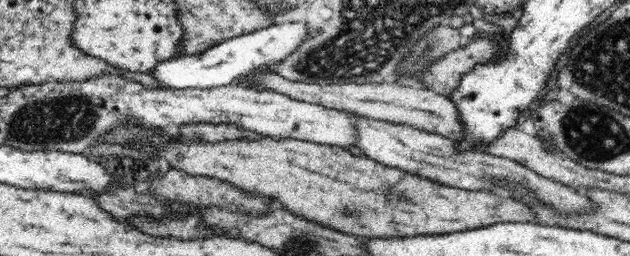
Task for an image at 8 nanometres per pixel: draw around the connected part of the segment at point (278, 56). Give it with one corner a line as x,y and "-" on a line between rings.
305,21
281,22
272,25
267,29
260,29
253,33
243,34
236,38
225,40
214,45
206,52
177,56
159,61
158,64
149,71
151,76
165,88
185,88
185,87
215,87
227,85
237,79
237,75
255,71
263,65
273,65
279,63
287,53
291,53
301,41
305,39

